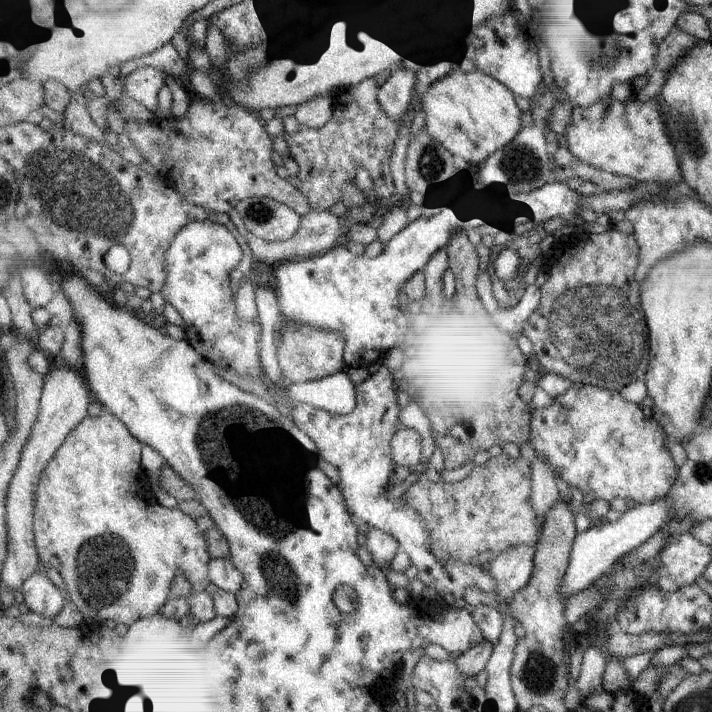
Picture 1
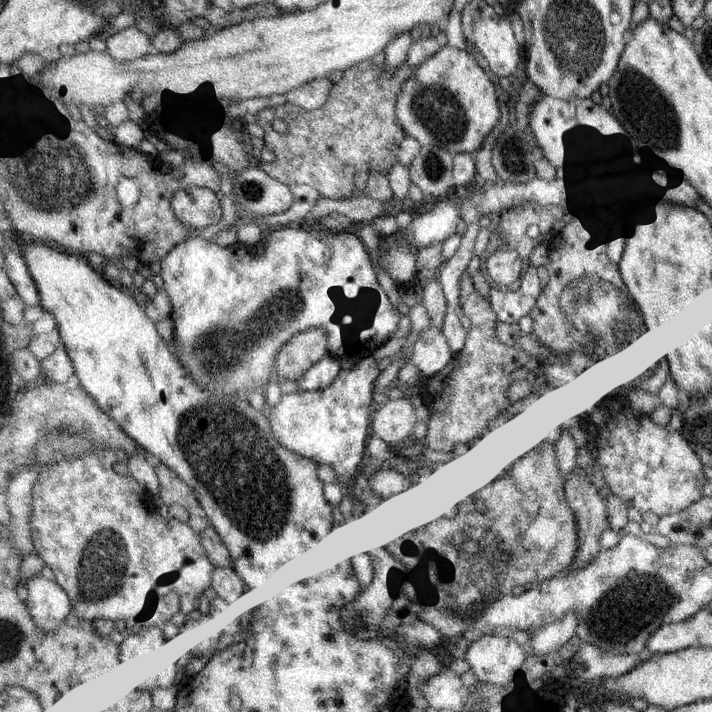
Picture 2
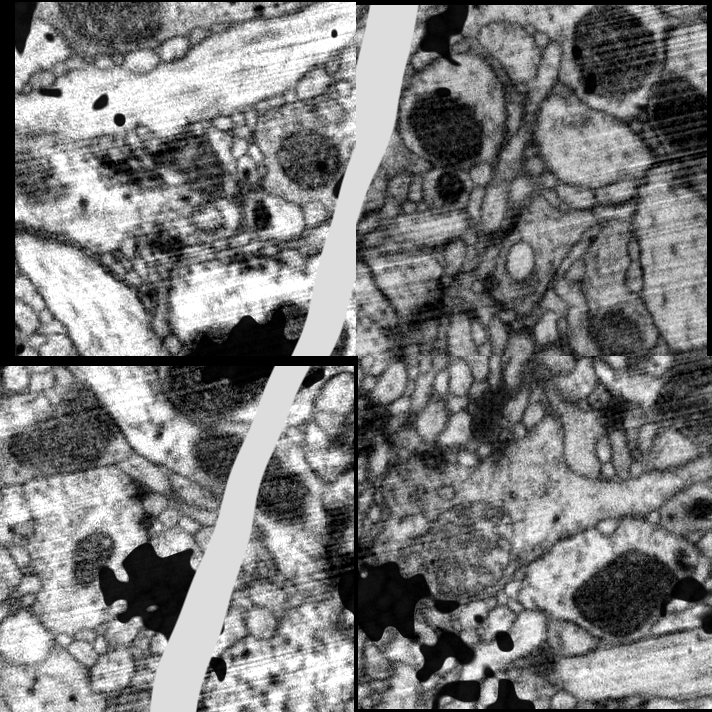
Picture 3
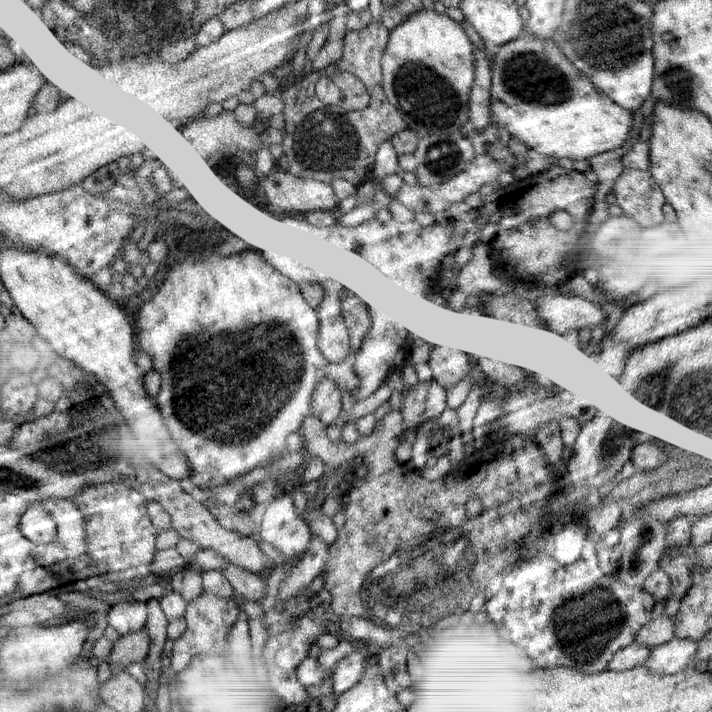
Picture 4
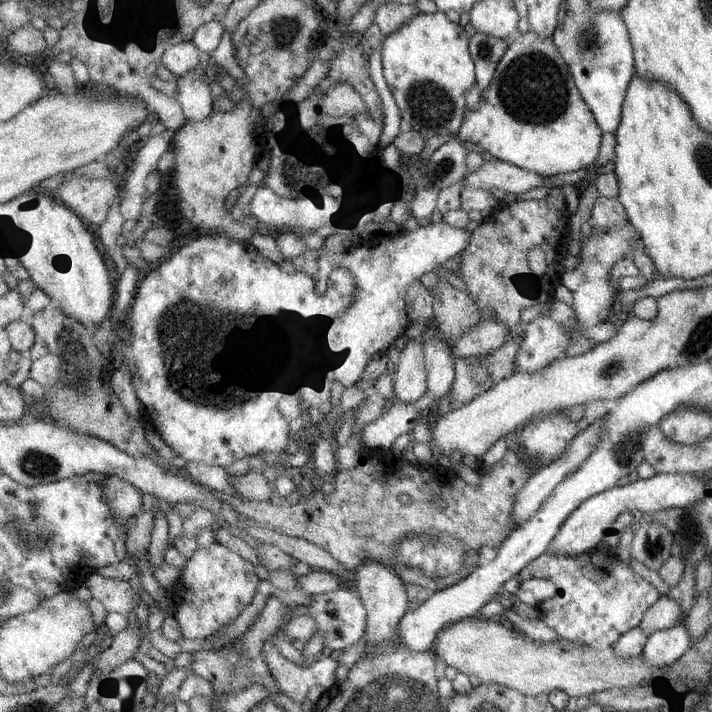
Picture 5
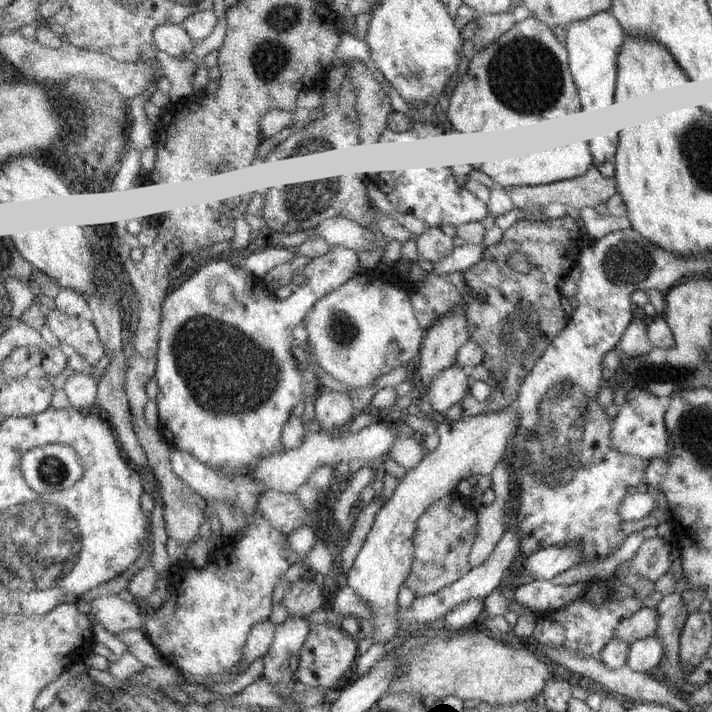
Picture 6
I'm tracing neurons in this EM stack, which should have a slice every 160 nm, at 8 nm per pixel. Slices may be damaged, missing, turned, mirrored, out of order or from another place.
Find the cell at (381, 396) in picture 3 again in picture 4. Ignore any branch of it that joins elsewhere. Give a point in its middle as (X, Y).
(407, 256)

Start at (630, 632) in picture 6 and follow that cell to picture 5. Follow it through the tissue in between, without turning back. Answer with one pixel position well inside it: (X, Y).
(666, 612)

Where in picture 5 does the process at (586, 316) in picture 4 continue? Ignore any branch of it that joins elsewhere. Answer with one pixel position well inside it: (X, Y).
(491, 335)

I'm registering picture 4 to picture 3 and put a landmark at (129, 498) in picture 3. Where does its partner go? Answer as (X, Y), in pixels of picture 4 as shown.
(141, 514)

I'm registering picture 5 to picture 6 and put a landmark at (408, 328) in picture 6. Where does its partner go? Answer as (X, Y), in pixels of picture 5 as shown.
(392, 315)

